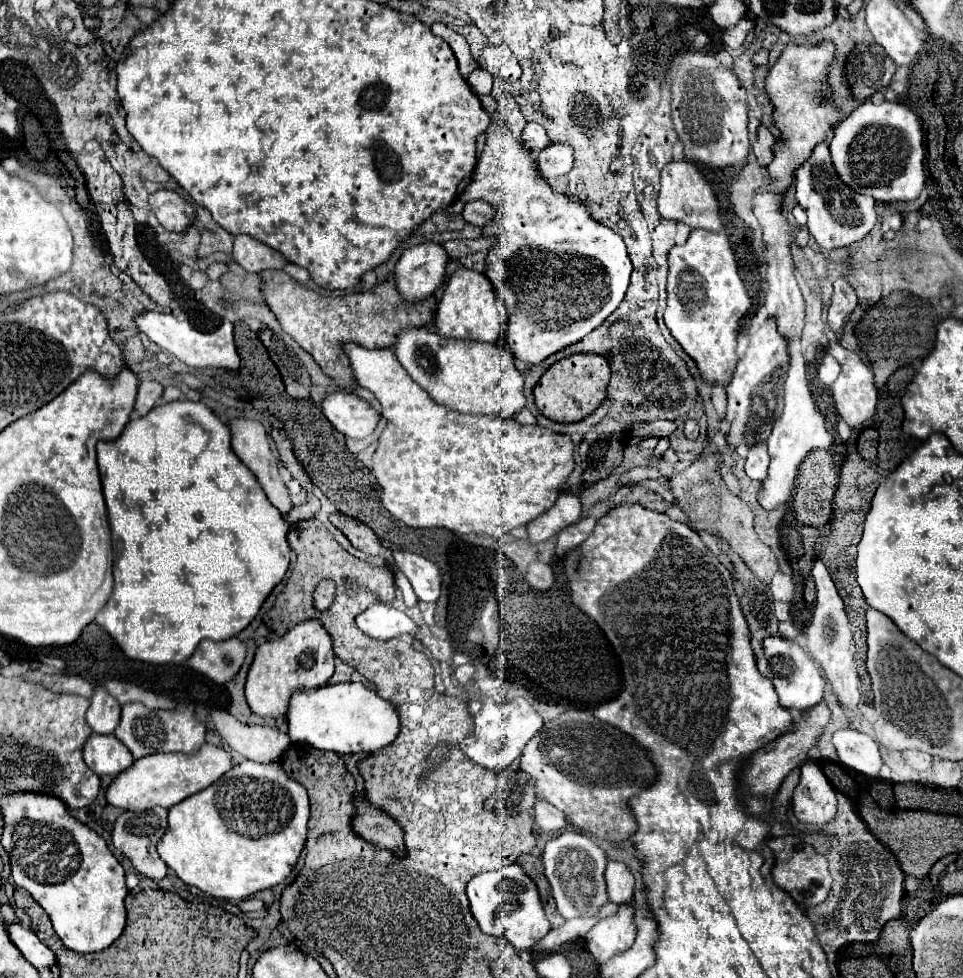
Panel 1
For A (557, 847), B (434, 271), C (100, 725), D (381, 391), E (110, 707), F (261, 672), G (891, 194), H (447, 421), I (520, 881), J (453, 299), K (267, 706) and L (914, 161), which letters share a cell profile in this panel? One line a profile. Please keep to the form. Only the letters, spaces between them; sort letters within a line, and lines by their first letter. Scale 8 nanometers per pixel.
A
B
C E
D H
F K
G L
I
J

